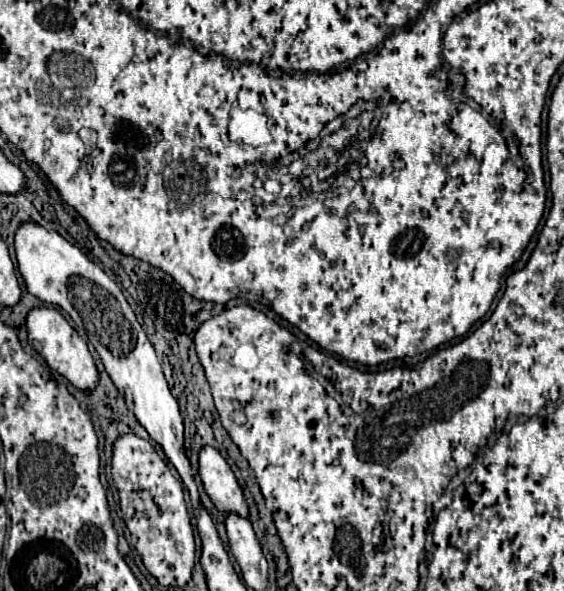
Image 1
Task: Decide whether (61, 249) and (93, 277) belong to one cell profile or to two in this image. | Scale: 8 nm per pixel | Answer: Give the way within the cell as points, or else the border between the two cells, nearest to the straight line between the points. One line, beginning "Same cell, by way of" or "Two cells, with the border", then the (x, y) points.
Same cell, by way of (81, 262)

